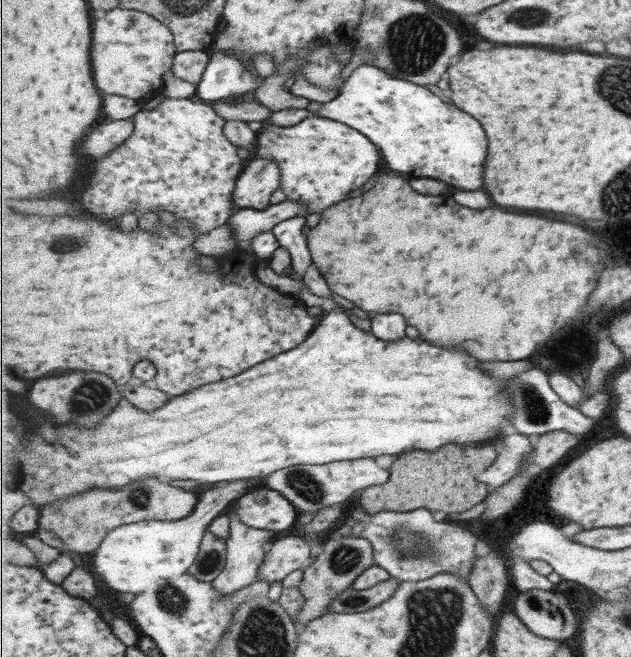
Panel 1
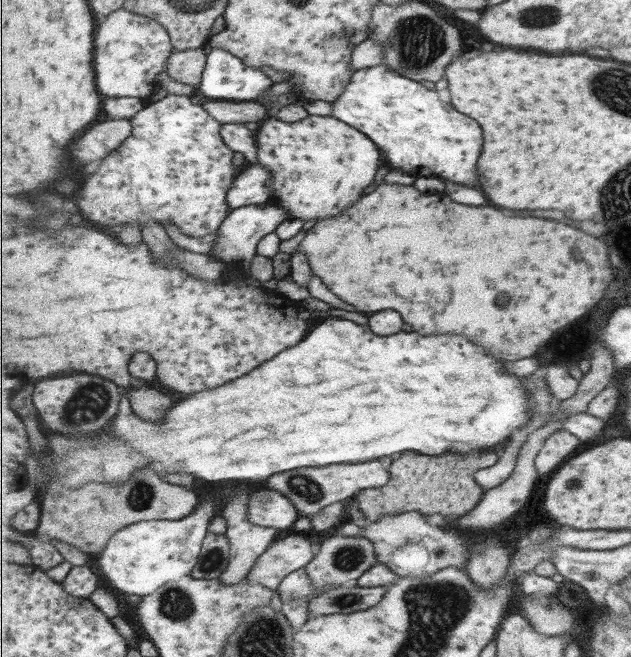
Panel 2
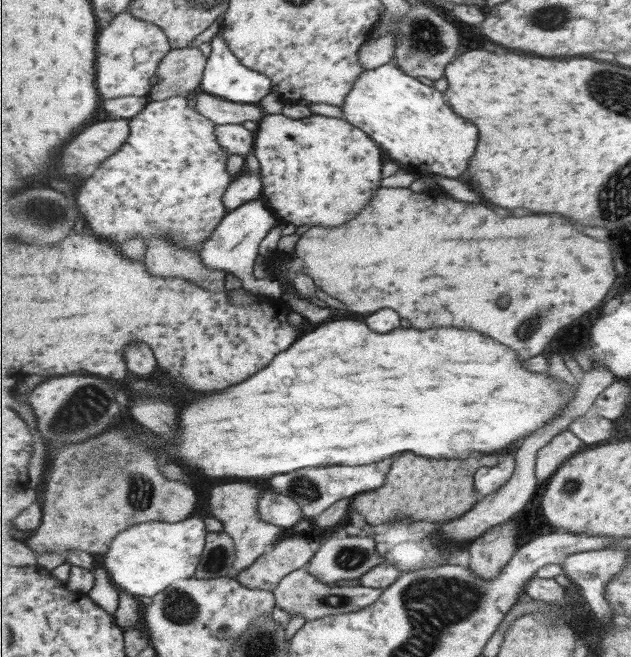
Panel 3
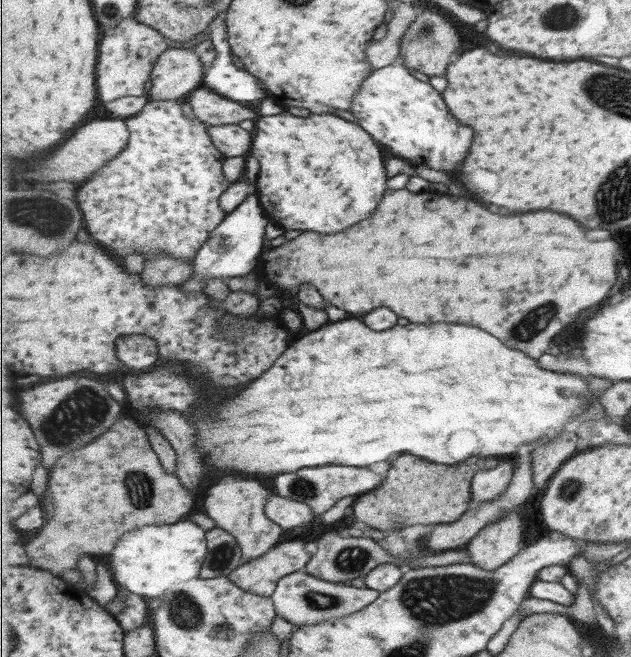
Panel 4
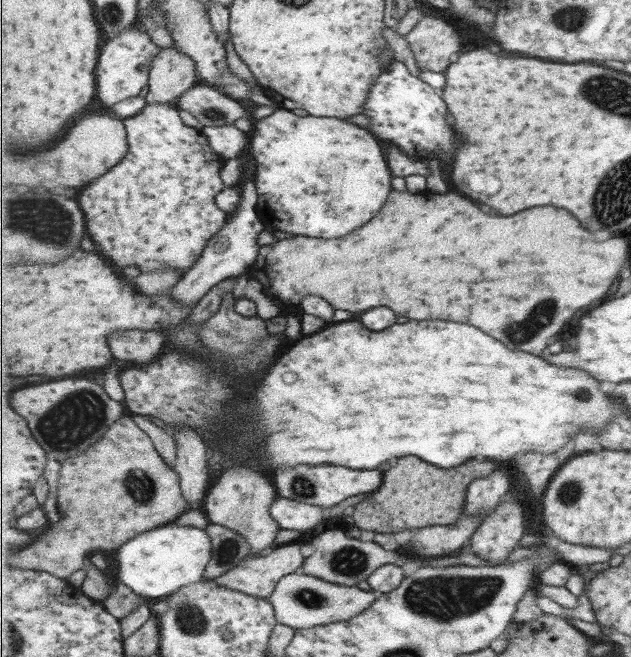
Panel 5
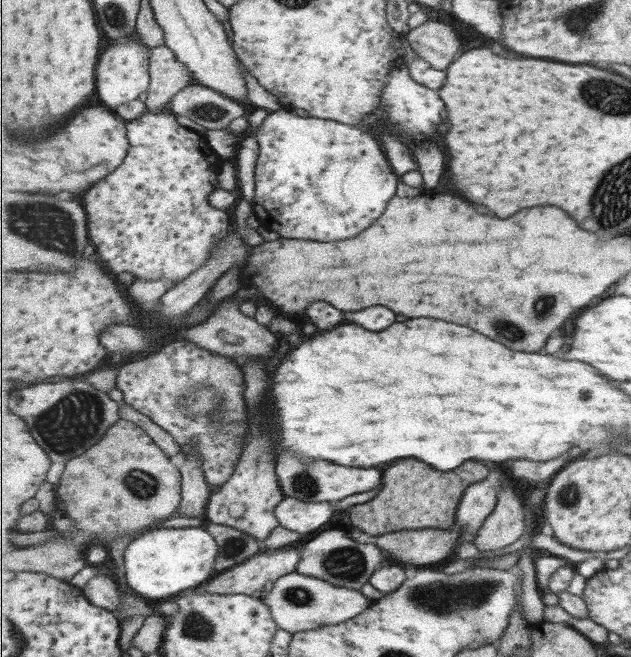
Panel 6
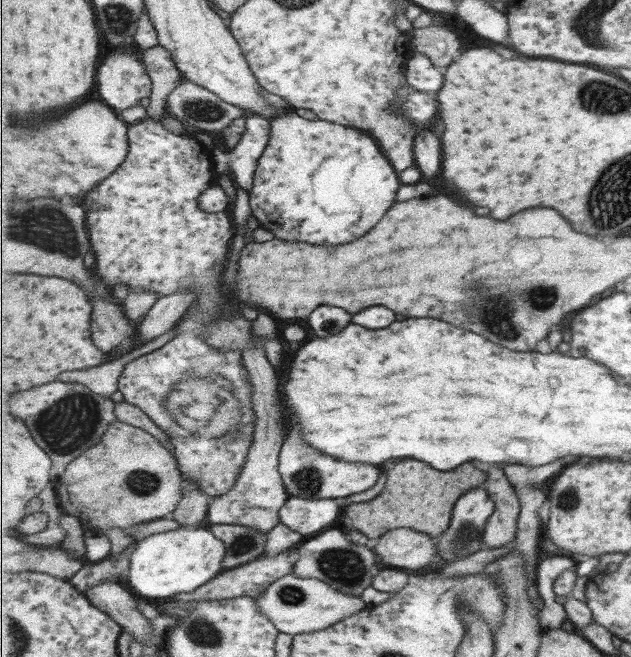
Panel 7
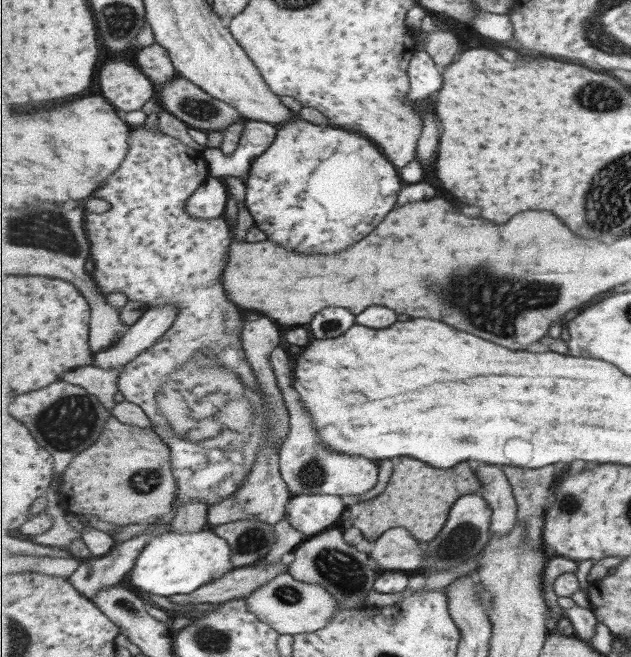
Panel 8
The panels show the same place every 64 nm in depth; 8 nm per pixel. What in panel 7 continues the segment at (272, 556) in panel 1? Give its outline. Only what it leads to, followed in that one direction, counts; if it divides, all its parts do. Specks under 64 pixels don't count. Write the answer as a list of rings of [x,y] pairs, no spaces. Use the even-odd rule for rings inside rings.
[[[285,553],[277,557],[267,557],[265,554],[260,558],[232,569],[223,570],[223,572],[207,582],[201,588],[194,590],[193,593],[186,593],[183,599],[189,601],[228,599],[233,597],[248,596],[254,599],[261,596],[273,582],[282,576],[293,573],[296,562],[291,560],[291,554]]]

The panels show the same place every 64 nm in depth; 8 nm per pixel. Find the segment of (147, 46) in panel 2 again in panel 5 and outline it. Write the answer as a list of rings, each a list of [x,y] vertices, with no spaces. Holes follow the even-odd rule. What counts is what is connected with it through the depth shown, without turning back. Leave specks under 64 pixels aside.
[[[133,24],[123,33],[110,36],[103,45],[103,54],[99,57],[99,100],[109,108],[127,98],[139,96],[145,86],[150,84],[150,71],[155,56],[161,52],[149,32],[141,24]]]

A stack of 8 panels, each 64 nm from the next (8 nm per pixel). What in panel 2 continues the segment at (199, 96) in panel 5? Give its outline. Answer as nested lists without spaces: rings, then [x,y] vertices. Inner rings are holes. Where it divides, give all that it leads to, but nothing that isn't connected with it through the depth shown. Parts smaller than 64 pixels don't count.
[[[203,97],[202,104],[222,124],[264,121],[272,114],[268,106],[259,101],[225,101]]]

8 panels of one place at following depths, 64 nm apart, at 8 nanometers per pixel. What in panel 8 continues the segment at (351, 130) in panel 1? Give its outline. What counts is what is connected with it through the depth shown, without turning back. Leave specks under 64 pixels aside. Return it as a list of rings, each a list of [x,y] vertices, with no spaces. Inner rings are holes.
[[[299,116],[277,127],[277,137],[269,150],[251,166],[246,184],[246,208],[255,222],[255,228],[264,232],[267,239],[299,253],[333,254],[369,236],[395,208],[405,183],[400,177],[399,168],[381,154],[377,144],[355,132],[335,128],[331,124],[313,124]]]

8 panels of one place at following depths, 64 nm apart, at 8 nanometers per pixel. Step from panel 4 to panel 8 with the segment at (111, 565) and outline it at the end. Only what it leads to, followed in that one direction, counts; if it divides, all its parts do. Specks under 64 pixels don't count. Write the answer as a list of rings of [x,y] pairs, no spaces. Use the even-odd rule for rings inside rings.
[[[211,527],[195,533],[167,531],[147,543],[147,548],[139,554],[135,568],[130,572],[130,580],[136,588],[147,594],[184,597],[224,577],[235,568],[229,542],[217,536]]]

